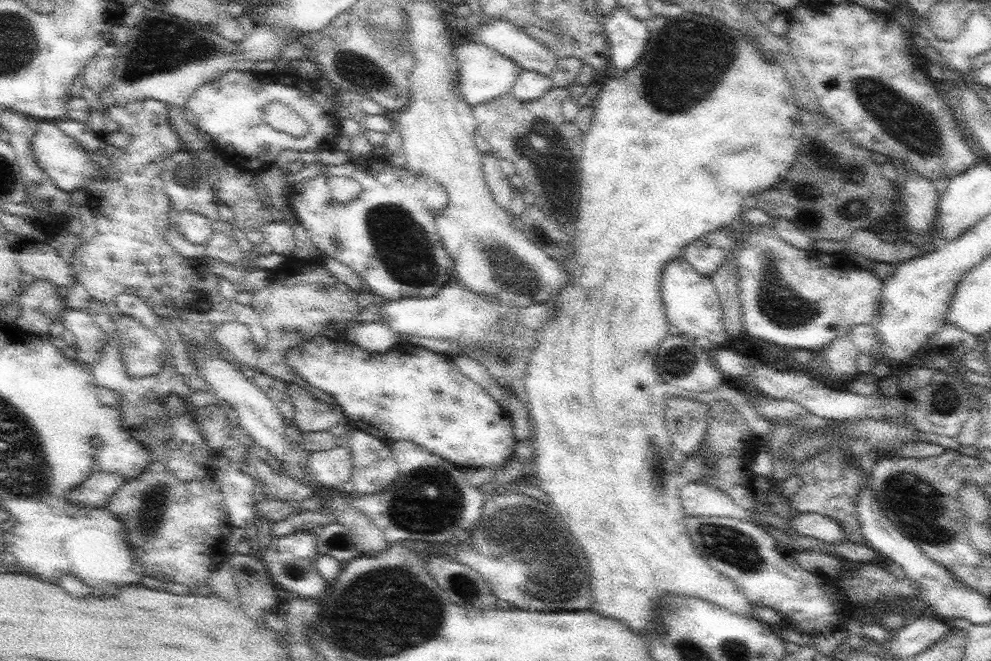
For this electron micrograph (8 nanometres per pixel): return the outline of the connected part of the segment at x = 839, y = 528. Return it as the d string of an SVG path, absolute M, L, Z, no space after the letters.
M813 512L797 514L791 520L791 528L798 534L813 536L831 543L848 539L843 526L835 518Z

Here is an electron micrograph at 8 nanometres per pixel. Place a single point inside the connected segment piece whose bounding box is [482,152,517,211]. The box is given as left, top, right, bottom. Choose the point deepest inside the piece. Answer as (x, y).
(497, 181)

